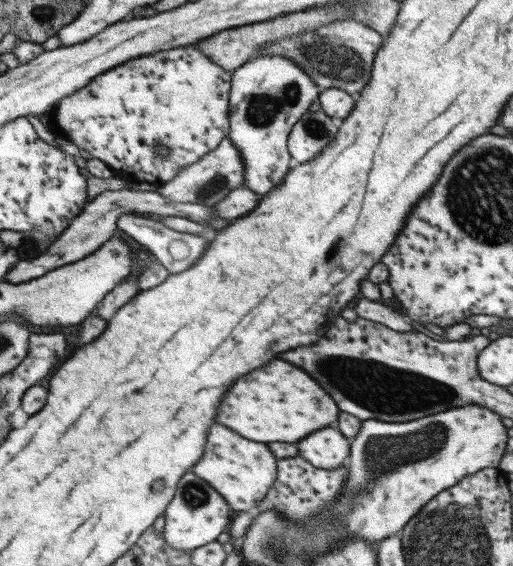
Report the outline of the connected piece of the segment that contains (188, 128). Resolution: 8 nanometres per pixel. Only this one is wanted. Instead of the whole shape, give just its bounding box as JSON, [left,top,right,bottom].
[53,43,232,187]

